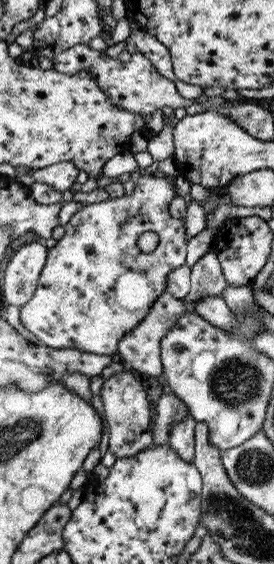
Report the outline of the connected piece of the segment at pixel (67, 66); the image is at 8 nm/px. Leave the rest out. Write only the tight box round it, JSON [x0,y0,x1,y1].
[48,44,198,121]

